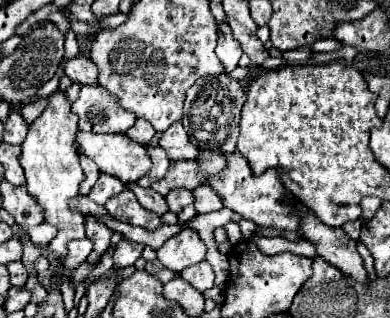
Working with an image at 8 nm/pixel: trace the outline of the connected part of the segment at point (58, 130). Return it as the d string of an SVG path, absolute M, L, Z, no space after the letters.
M57 90L49 96L49 104L43 110L43 114L29 126L29 134L21 144L19 156L27 178L27 192L43 208L45 222L57 228L57 236L47 244L47 252L51 252L57 266L63 266L61 260L67 256L69 240L85 236L85 216L81 212L73 212L69 206L69 200L81 196L81 182L85 180L85 174L77 158L75 134L77 116L71 112L71 102L65 98L65 92Z

